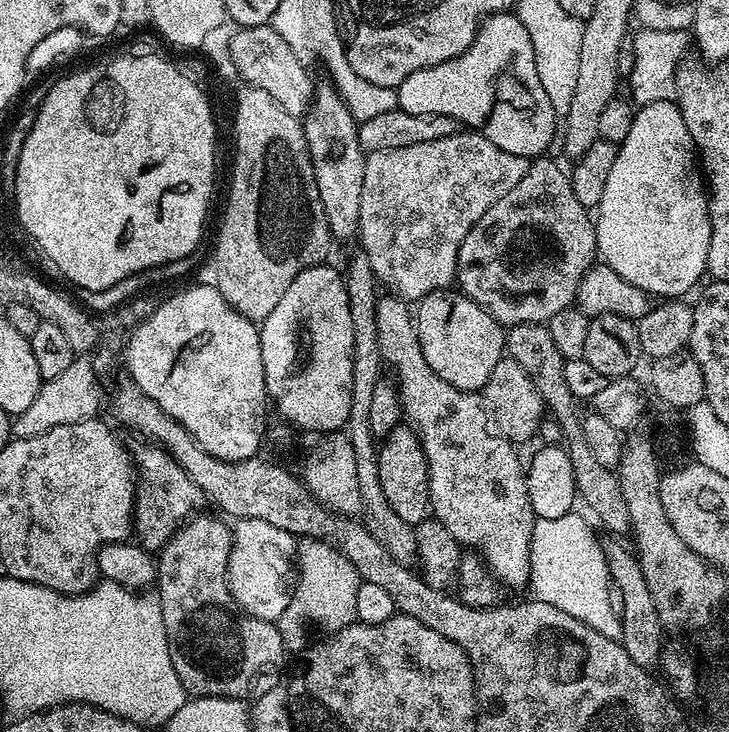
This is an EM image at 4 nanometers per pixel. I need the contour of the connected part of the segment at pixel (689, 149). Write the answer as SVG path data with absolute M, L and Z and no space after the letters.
M672 100L641 104L636 108L634 126L616 150L614 166L606 177L606 191L595 209L596 251L599 259L626 282L634 282L652 298L680 298L708 272L710 254L710 210L706 180L698 163L696 143L686 130L680 105Z

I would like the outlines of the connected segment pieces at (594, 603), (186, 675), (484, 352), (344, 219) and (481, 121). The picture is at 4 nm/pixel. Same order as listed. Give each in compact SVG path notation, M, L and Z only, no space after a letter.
M573 510L558 518L537 518L534 522L534 534L530 538L530 578L527 587L532 588L531 595L542 602L550 602L550 606L558 606L558 610L566 610L570 618L578 618L578 622L586 622L598 634L606 634L606 638L618 640L622 638L622 622L617 605L614 603L614 588L608 575L608 563L604 557L605 545L600 545L596 537L597 529L587 524Z
M197 514L185 520L167 544L159 549L156 560L155 587L158 589L162 622L166 626L170 646L170 662L174 662L174 671L178 673L182 686L193 697L221 696L252 702L266 694L266 690L273 688L285 675L286 636L273 621L254 618L236 605L228 585L232 528L224 525L225 521L219 515L204 515Z
M490 313L484 316L414 316L414 319L416 337L420 340L422 354L430 366L430 370L434 370L434 374L438 374L438 378L446 378L446 382L450 382L450 386L458 386L458 390L480 392L486 386L492 371L500 365L501 360L505 359L505 329Z
M324 82L315 85L312 102L302 117L302 123L319 198L326 210L332 237L337 241L353 239L359 233L362 178L365 177L367 160L357 138L358 121L350 114L336 87L331 82Z
M511 11L496 12L493 16L485 16L480 29L476 32L474 42L462 54L458 54L438 66L430 66L410 74L410 78L403 80L399 88L396 89L396 102L398 107L406 114L446 114L448 118L454 118L457 125L467 126L469 129L479 132L490 142L494 142L494 146L502 146L502 150L506 150L506 154L518 154L529 158L543 156L549 151L548 147L551 146L552 139L555 136L557 139L558 136L554 106L550 106L550 98L546 98L546 90L542 90L542 82L538 82L538 66L534 66L534 46L530 46L530 34L526 34L526 26L522 26L519 16Z

